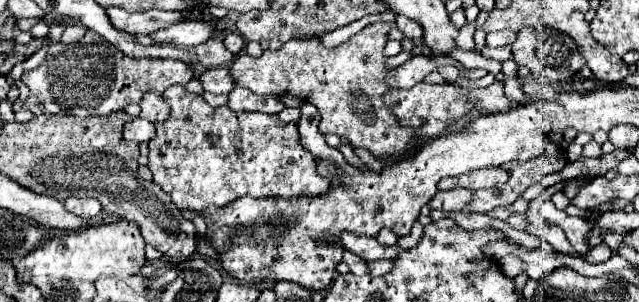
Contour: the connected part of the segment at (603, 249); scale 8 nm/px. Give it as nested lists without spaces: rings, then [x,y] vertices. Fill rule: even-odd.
[[[601,242],[599,246],[591,248],[591,252],[587,254],[587,258],[583,258],[583,260],[589,260],[589,262],[597,262],[599,264],[599,262],[607,262],[611,256],[613,256],[611,248],[605,242]]]

